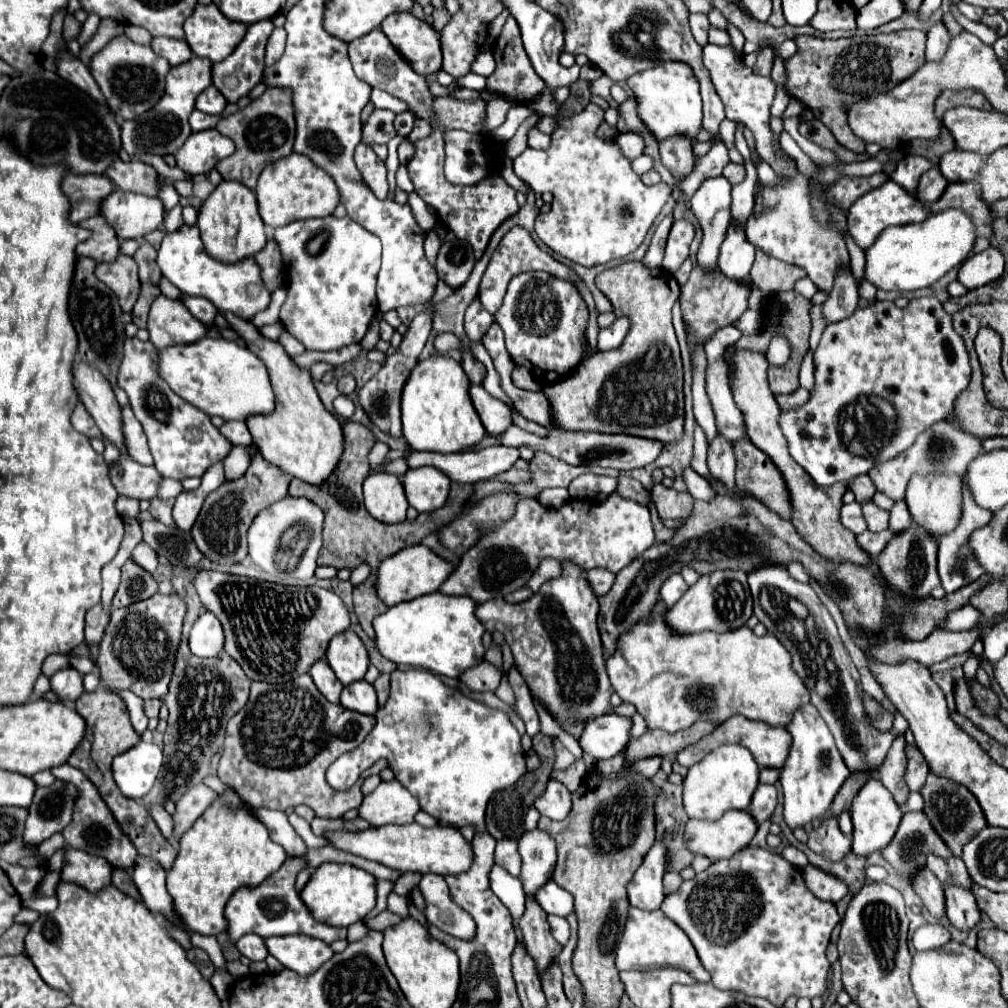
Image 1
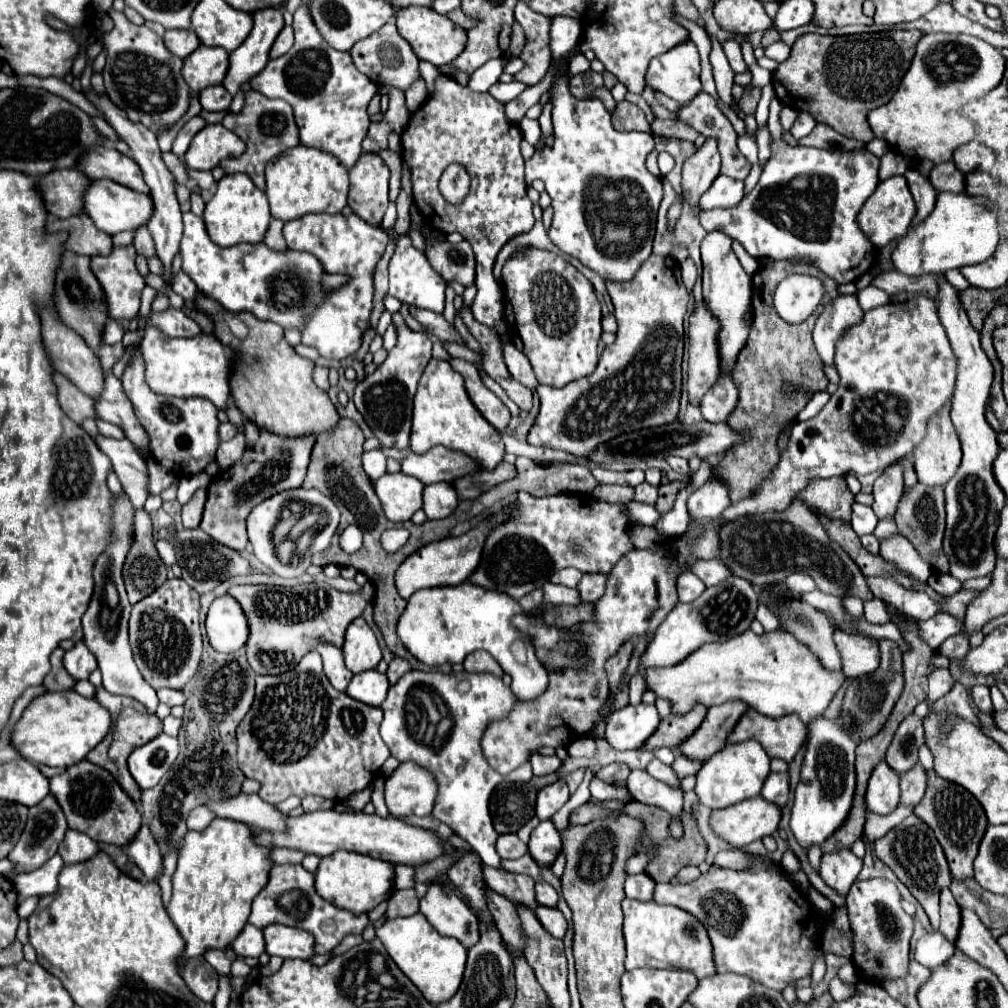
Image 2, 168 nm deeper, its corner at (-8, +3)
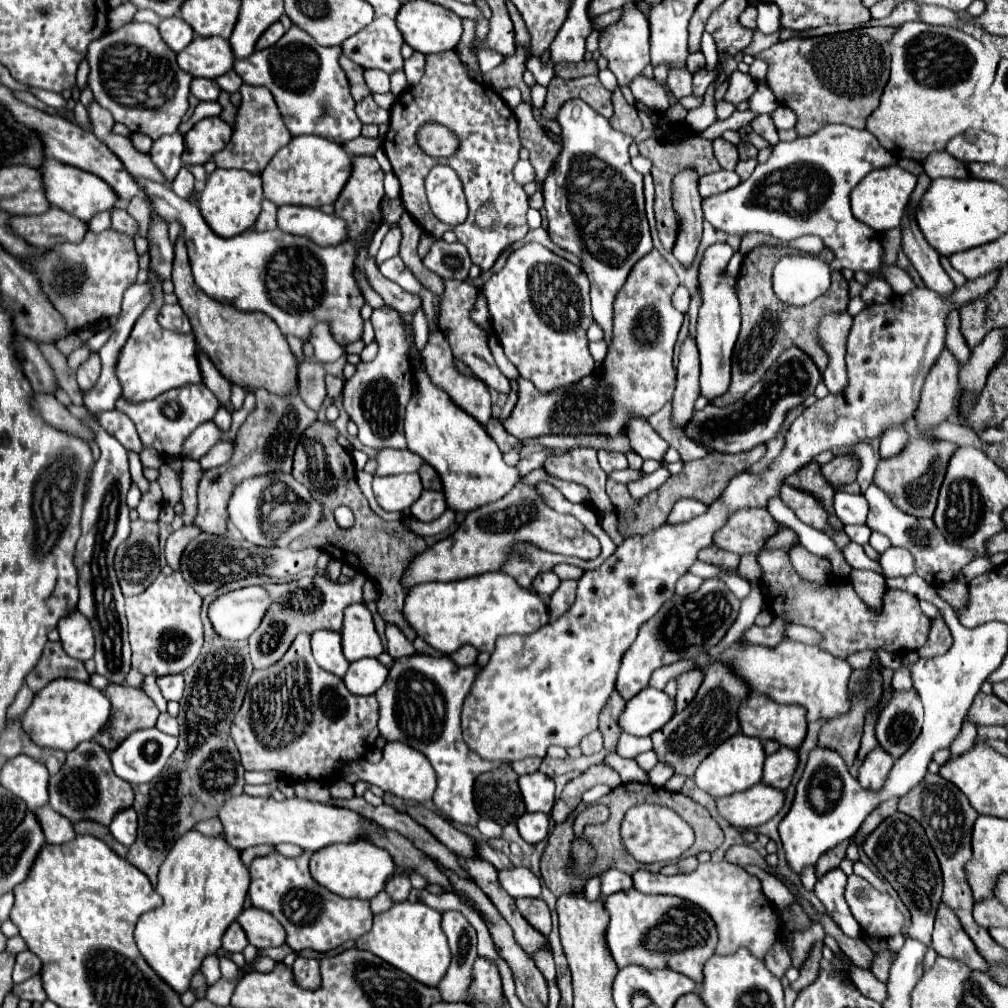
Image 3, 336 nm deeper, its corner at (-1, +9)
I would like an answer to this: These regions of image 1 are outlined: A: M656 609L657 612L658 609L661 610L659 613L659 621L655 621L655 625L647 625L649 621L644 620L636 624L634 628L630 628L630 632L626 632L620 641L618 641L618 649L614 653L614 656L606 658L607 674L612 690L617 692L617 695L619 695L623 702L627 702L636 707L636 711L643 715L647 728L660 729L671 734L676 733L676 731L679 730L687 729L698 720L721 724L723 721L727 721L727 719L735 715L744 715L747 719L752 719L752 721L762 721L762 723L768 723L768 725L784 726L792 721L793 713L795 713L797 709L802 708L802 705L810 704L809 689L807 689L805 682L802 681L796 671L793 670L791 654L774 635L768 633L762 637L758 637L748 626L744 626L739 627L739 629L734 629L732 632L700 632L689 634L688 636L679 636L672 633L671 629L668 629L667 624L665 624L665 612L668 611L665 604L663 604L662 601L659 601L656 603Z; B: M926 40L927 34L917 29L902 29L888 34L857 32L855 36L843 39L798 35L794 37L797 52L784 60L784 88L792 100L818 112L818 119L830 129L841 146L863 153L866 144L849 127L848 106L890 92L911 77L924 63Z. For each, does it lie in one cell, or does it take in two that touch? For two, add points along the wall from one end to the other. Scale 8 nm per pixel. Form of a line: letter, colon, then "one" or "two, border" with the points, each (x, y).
A: one
B: one

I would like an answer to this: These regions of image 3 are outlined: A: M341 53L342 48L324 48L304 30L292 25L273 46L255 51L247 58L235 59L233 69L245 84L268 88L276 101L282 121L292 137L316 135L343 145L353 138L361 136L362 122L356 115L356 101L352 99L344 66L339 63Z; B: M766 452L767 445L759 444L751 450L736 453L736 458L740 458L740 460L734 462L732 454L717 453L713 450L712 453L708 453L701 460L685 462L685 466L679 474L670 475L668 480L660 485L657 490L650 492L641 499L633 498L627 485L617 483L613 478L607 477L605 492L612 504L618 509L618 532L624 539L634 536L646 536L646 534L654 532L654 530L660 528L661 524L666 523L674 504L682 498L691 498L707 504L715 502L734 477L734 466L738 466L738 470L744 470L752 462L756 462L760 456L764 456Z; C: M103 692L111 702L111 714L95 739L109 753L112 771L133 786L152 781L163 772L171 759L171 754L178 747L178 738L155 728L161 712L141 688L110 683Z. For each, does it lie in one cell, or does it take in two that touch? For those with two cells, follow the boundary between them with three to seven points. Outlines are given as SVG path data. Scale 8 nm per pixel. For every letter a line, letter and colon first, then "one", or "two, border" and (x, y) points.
A: one
B: one
C: two, border (154, 727), (135, 729), (114, 749), (108, 752)

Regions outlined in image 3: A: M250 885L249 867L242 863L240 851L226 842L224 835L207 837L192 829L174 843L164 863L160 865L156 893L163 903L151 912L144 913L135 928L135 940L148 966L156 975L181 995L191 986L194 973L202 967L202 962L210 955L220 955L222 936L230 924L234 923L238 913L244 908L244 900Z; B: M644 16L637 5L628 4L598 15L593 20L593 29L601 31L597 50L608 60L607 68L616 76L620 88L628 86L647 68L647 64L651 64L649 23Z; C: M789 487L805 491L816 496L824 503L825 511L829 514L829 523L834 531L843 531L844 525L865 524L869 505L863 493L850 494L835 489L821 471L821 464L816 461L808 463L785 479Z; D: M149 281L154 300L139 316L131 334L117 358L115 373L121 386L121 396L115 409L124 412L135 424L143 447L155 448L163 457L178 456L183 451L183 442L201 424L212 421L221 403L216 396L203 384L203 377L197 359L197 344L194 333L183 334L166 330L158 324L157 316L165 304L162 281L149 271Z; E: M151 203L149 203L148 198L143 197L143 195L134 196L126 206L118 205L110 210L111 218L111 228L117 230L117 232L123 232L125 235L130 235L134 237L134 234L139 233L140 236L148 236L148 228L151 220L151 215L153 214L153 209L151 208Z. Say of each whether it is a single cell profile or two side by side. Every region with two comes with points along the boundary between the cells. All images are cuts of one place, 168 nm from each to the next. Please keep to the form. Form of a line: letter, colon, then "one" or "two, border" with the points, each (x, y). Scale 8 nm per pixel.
A: one
B: two, border (622, 8), (619, 19), (601, 31)
C: two, border (835, 489), (832, 495), (831, 507), (833, 514), (843, 525)
D: two, border (202, 383), (172, 387), (143, 402), (130, 403), (120, 399)
E: two, border (125, 206), (125, 210), (138, 223), (138, 232)

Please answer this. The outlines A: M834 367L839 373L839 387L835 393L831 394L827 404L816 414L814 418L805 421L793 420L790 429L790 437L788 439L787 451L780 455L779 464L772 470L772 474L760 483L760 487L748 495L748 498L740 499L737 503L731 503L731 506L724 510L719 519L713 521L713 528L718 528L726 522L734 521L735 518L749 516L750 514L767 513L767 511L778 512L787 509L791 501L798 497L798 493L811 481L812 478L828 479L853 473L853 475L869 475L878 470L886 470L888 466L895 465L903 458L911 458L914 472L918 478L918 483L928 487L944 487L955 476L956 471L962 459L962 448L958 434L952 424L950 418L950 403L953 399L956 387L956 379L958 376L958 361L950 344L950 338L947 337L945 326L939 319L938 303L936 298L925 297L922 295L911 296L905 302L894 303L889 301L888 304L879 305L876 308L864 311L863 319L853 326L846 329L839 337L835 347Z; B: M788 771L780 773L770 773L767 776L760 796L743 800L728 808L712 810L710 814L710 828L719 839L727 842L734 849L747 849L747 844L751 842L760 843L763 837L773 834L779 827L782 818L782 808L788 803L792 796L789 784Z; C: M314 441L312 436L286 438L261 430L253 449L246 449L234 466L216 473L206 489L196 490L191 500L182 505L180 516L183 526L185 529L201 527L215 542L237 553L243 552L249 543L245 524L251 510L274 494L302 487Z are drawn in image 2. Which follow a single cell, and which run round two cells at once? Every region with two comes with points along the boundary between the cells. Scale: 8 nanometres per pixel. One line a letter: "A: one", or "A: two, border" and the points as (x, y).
A: two, border (949, 403), (930, 418), (925, 433), (911, 451), (911, 457)
B: two, border (760, 796), (771, 802), (781, 809)
C: two, border (206, 489), (203, 508), (200, 526)

